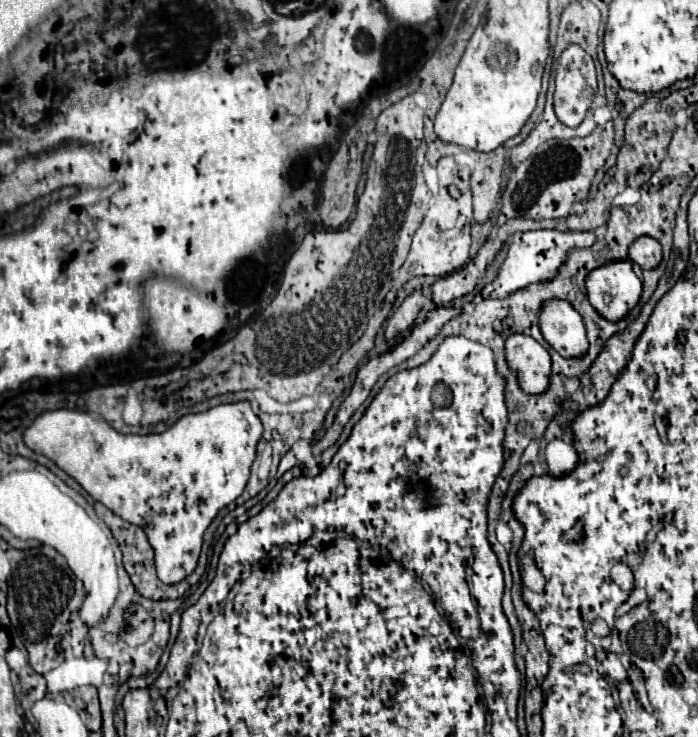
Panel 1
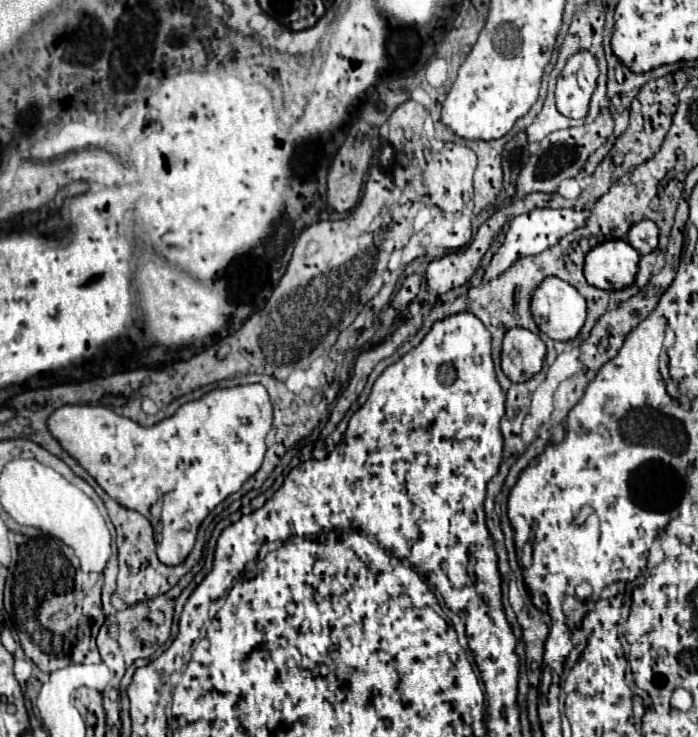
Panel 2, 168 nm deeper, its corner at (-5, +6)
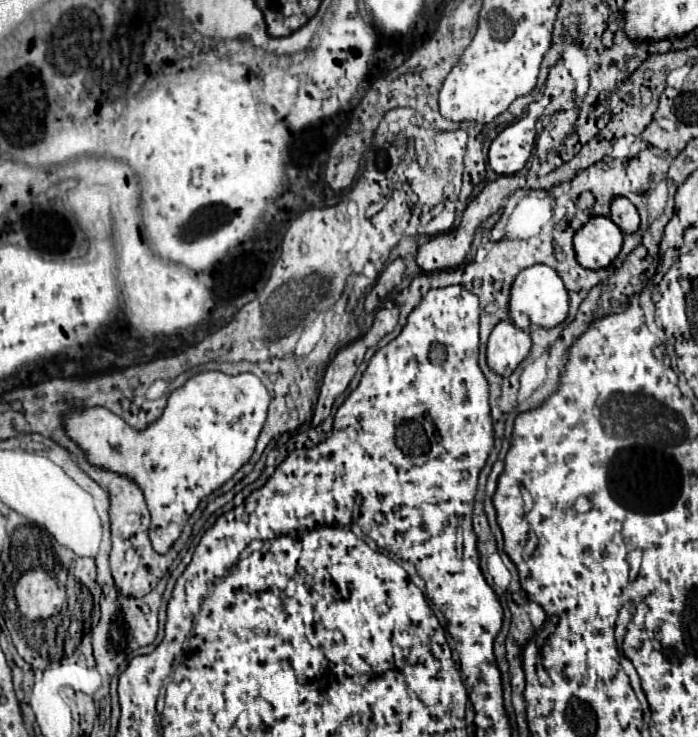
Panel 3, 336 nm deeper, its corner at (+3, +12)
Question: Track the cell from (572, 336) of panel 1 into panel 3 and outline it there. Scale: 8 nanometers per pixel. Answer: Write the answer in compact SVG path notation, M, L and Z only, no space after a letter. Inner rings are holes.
M536 264L536 266L522 270L516 276L516 280L512 284L512 292L510 292L510 318L516 326L520 326L520 322L524 318L528 320L530 328L532 326L538 326L538 328L560 326L568 318L568 308L570 308L568 290L564 288L564 282L554 268Z

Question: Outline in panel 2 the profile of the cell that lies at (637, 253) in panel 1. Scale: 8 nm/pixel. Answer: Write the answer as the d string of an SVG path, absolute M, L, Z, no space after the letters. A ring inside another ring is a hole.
M640 220L628 230L628 244L640 254L650 254L658 246L658 228L652 220Z

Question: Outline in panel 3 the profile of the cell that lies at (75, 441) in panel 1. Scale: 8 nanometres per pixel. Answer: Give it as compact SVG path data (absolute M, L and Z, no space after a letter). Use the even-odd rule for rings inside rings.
M204 372L192 376L182 388L174 390L162 416L144 430L134 430L120 416L106 408L80 408L80 412L64 412L64 430L68 436L72 436L72 440L76 440L76 444L80 444L80 448L84 448L84 452L88 452L88 460L92 460L96 468L120 472L120 476L136 480L136 486L144 492L148 510L152 514L152 548L158 554L166 554L180 538L182 528L186 526L190 514L198 508L200 500L228 482L250 460L266 420L268 402L268 390L254 374L228 376L222 372Z

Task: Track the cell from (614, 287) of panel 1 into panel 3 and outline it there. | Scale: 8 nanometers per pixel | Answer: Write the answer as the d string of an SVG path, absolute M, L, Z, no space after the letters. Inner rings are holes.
M604 216L590 218L576 234L574 234L574 250L580 266L588 270L608 268L612 260L620 254L624 234L620 228Z

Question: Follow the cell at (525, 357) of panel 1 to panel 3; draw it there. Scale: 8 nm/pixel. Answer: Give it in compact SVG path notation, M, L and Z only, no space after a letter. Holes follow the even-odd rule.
M510 320L496 324L488 340L488 366L500 374L510 376L522 360L528 358L532 348L532 338L528 332L516 328Z

